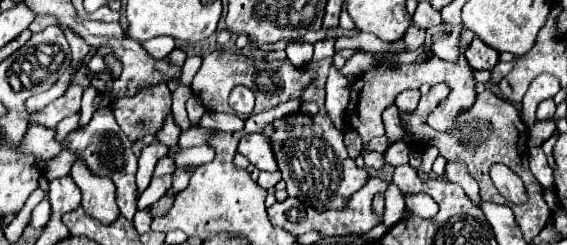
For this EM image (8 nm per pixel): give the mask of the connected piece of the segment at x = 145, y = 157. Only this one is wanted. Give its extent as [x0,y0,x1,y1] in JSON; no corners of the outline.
[136,141,168,193]

